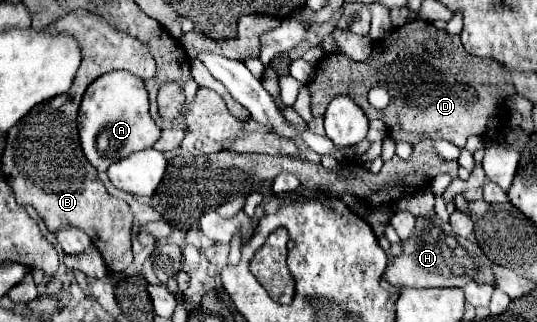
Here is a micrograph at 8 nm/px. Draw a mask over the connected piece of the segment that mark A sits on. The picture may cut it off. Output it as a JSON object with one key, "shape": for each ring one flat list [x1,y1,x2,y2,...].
{"shape":[[111,71,97,77,83,95,77,121,83,155,97,171,107,171,111,163,153,147,161,133,149,115,149,99,143,81,127,71]]}

